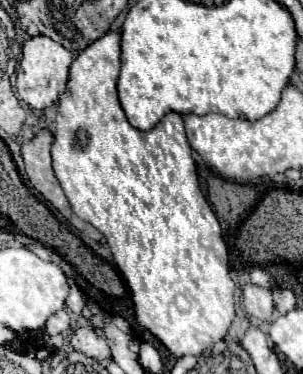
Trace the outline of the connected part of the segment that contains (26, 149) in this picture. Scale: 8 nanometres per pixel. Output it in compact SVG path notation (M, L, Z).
M41 130L33 140L25 142L21 146L21 154L23 154L23 160L25 160L25 170L27 170L27 176L33 184L33 188L45 196L45 200L49 200L61 214L67 222L71 222L77 230L81 230L83 234L87 234L89 238L93 240L101 240L101 232L95 230L89 222L83 222L81 218L77 218L69 206L69 200L63 192L63 188L59 186L55 174L53 174L53 168L51 168L51 144L53 144L53 136L49 130Z

